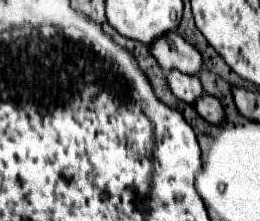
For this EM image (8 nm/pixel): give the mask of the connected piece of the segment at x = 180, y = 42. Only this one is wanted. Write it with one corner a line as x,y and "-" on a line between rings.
165,32
161,40
153,40
149,52
165,72
175,68
183,74
197,74
203,64
201,54
177,32

